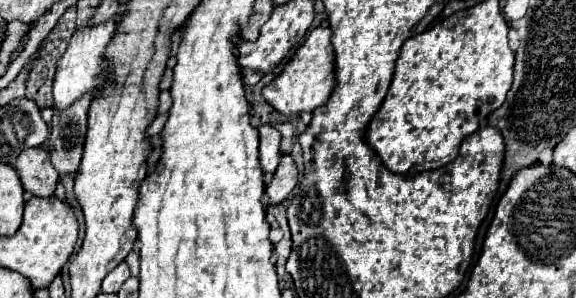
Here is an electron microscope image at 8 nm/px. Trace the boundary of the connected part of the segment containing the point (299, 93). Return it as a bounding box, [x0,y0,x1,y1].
[264,27,334,115]

